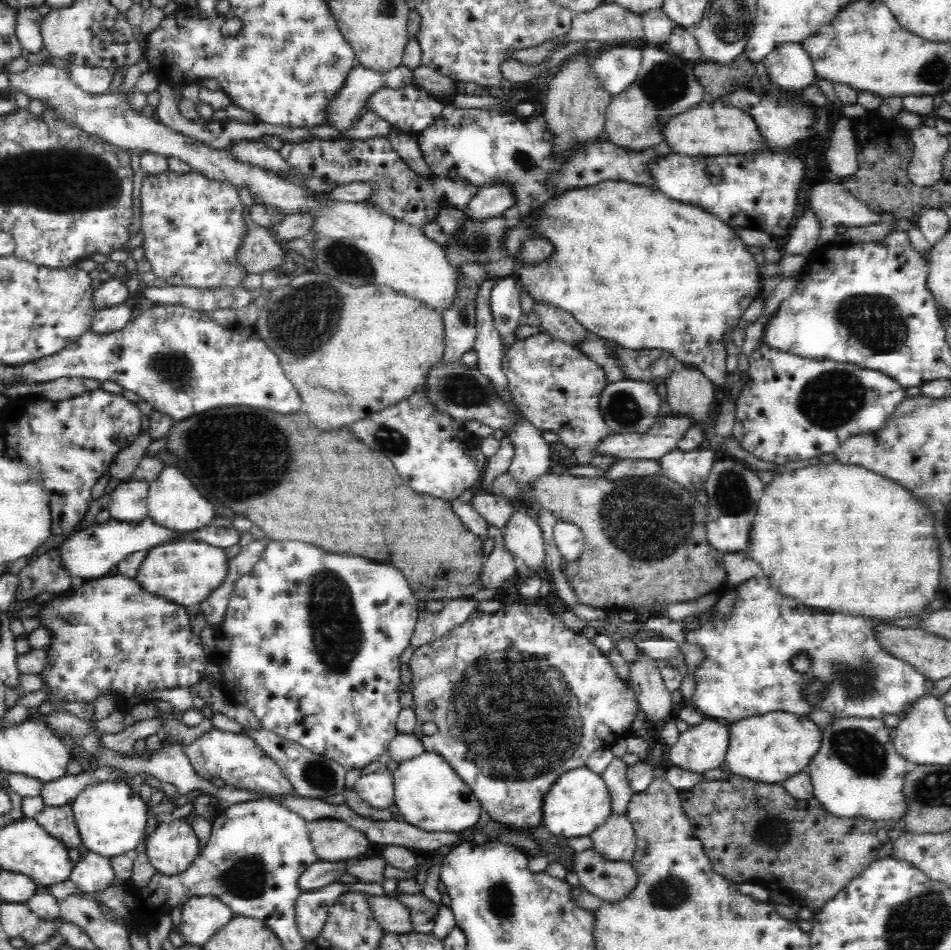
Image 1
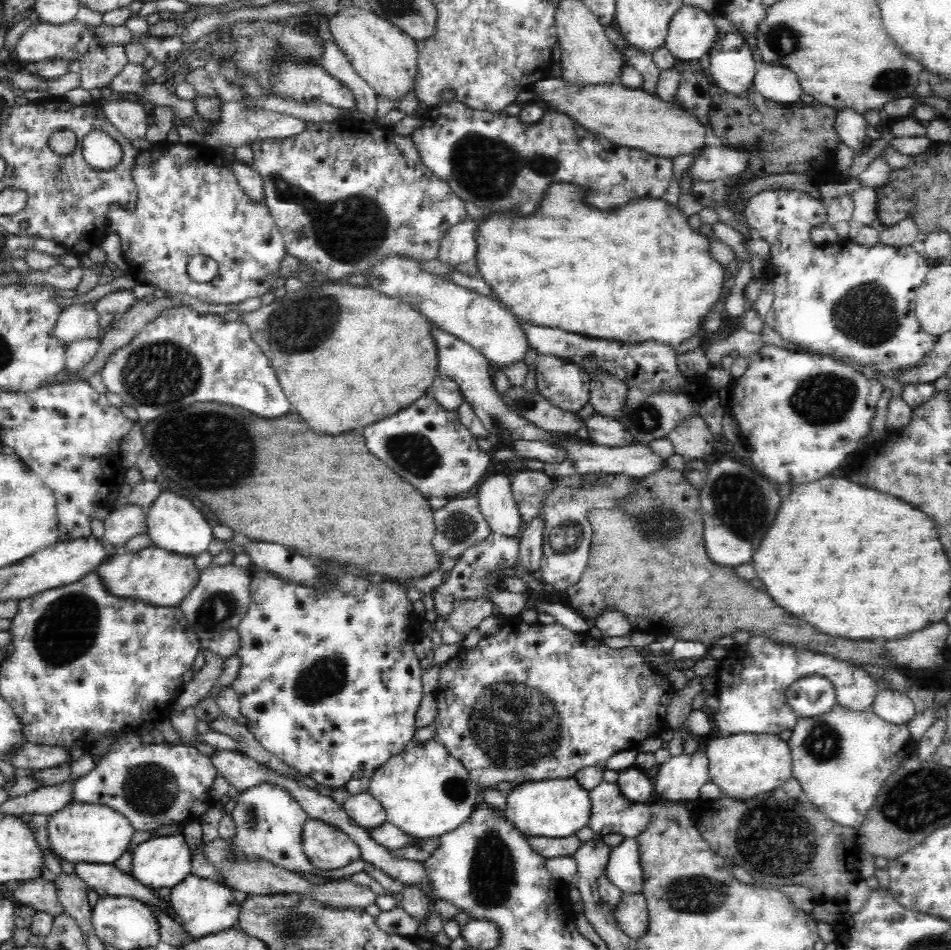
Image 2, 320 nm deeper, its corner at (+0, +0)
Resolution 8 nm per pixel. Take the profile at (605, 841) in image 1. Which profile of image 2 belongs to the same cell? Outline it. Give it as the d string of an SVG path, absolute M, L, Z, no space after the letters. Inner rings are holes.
M625 838L611 850L604 875L626 895L643 894L643 868L637 839Z

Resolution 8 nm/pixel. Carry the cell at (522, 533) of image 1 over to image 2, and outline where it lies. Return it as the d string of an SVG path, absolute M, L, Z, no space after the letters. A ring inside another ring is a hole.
M490 472L480 481L476 501L491 532L512 537L520 532L520 513L511 489L510 475Z

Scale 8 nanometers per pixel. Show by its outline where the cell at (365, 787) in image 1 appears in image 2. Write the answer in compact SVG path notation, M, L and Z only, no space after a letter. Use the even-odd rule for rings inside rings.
M368 790L350 795L342 807L358 826L368 832L387 821L384 807L378 799L372 797L372 793L368 793Z

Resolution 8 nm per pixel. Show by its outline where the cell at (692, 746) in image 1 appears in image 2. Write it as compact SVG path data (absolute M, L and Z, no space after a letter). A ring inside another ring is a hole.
M696 752L694 756L680 754L670 758L666 764L660 765L656 772L653 788L652 801L670 801L672 803L685 804L688 801L697 801L699 799L700 788L708 780L708 760L704 752Z

